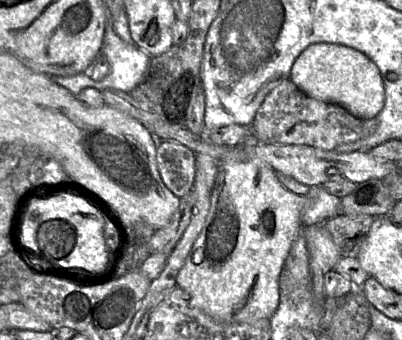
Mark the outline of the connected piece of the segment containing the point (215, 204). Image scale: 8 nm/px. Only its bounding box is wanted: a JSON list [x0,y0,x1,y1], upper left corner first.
[176,161,306,323]

